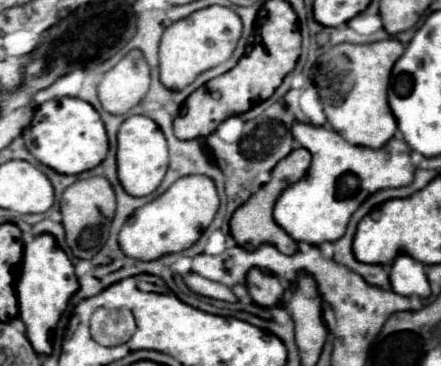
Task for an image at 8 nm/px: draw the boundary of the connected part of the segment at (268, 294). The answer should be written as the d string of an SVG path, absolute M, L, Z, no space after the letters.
M261 269L249 271L247 289L249 289L251 297L255 297L255 303L261 307L271 309L271 307L283 305L283 297L285 297L283 283L277 277L263 273Z

